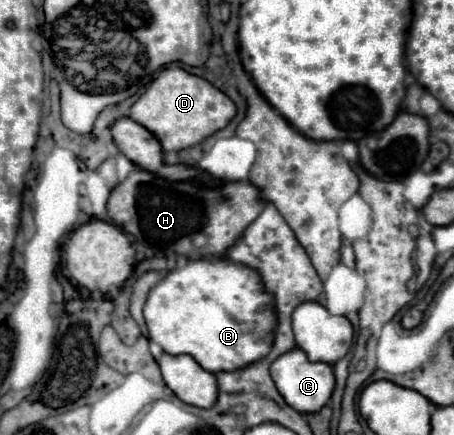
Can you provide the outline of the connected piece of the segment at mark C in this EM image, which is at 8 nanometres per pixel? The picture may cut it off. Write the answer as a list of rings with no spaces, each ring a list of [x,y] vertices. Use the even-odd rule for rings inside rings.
[[[295,347],[293,351],[287,351],[285,355],[281,355],[279,359],[273,361],[271,377],[273,377],[279,393],[287,401],[287,405],[291,405],[293,409],[297,409],[301,413],[315,413],[315,411],[323,409],[323,405],[329,401],[329,397],[335,389],[333,367],[329,363],[309,361],[305,351],[301,351],[299,347]]]

